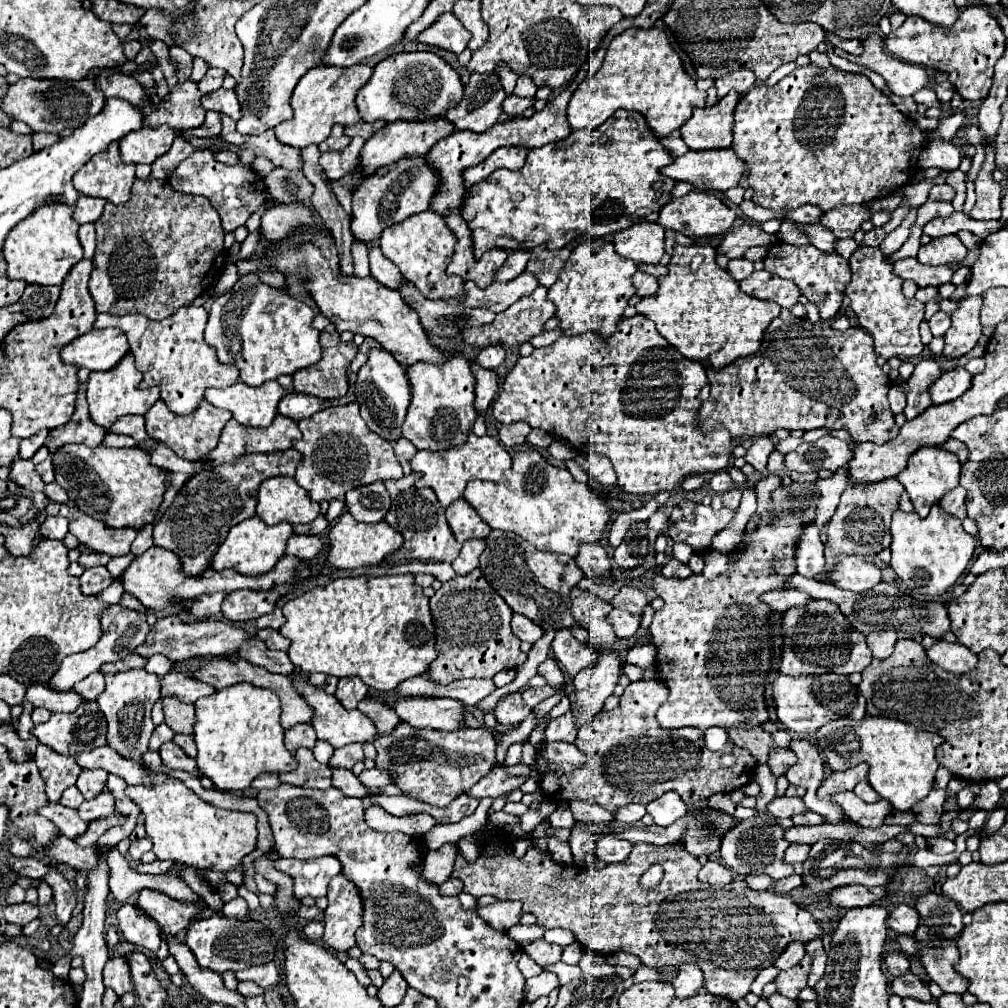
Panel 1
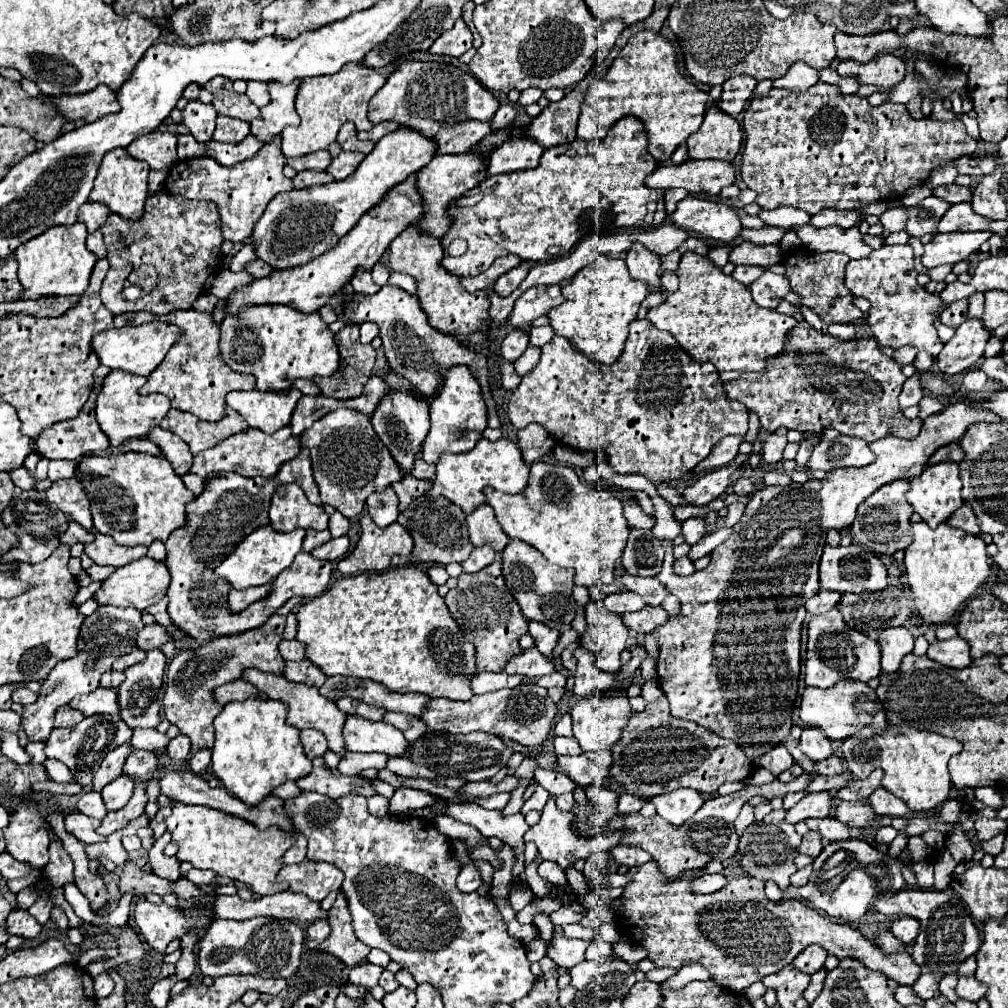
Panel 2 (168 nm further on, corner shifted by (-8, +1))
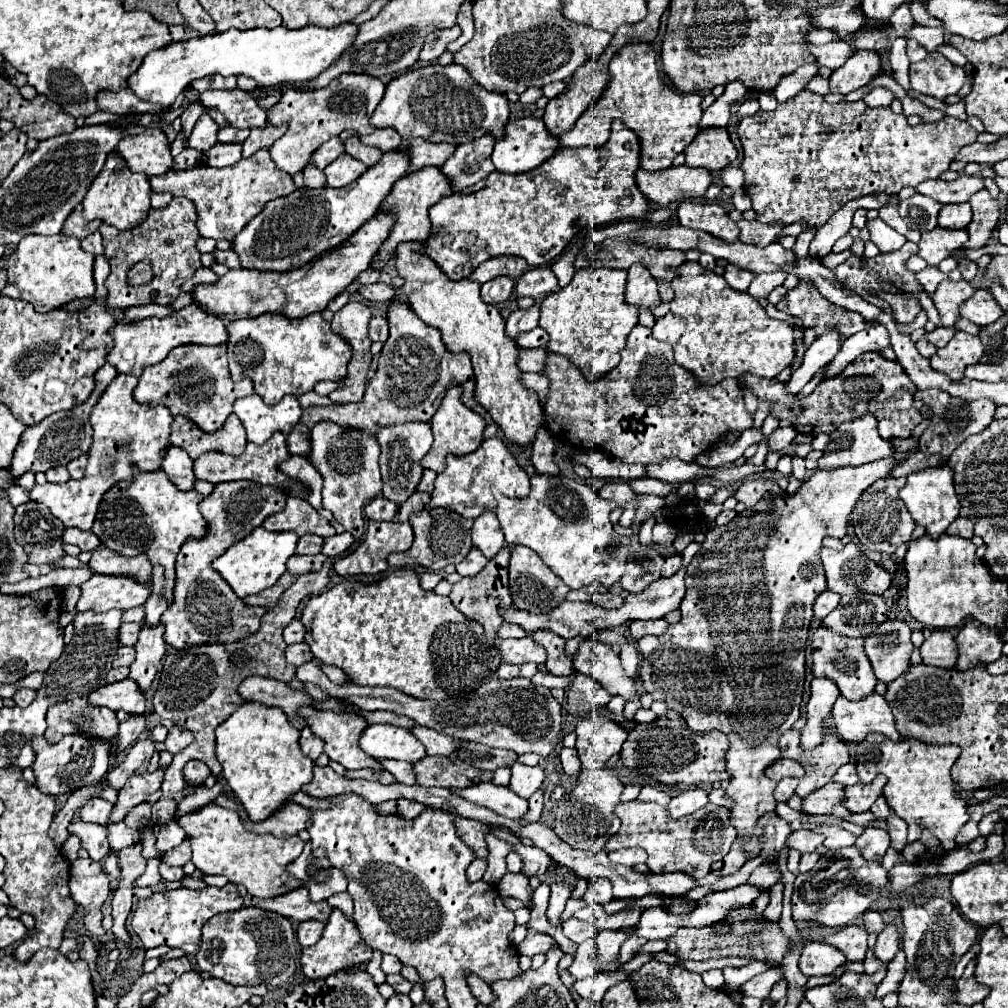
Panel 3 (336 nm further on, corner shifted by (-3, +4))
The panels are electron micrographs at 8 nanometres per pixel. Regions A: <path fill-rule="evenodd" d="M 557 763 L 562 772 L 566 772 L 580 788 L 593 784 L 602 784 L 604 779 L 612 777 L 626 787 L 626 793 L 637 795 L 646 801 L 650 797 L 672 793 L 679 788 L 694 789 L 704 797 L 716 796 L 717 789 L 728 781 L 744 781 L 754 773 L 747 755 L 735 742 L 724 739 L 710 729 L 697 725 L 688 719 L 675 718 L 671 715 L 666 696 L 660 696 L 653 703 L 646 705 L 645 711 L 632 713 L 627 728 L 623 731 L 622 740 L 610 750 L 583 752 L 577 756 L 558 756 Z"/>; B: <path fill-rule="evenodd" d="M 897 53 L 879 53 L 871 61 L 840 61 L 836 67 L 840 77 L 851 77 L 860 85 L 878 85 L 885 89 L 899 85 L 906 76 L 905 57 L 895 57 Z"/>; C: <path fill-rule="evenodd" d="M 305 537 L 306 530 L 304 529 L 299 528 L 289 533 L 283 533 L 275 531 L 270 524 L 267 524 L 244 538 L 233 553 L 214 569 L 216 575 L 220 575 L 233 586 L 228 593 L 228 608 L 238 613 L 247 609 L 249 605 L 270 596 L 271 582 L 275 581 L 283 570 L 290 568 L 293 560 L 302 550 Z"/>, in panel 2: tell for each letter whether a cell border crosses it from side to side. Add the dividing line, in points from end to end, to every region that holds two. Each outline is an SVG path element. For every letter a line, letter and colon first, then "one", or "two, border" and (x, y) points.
A: two, border (610, 749), (613, 758), (613, 763), (609, 770), (610, 776)
B: one
C: two, border (270, 584), (254, 585), (241, 589), (232, 588)

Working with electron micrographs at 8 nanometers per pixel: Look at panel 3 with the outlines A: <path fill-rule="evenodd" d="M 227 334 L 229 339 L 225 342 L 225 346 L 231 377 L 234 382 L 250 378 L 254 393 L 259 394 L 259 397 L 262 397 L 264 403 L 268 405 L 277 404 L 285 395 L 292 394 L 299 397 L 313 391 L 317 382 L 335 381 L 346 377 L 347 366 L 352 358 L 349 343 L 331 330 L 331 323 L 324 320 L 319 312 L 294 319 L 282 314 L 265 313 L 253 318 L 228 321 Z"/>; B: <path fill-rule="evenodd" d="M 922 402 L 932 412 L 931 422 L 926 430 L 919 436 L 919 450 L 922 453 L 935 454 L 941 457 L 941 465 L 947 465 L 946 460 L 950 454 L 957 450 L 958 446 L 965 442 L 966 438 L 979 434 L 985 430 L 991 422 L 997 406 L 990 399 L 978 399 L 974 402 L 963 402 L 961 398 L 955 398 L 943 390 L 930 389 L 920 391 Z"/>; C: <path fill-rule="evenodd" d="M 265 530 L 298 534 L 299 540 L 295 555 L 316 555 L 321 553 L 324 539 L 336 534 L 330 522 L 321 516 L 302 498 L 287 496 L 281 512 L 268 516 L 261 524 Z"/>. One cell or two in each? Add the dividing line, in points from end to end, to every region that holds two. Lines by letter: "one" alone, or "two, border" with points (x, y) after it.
A: one
B: one
C: two, border (299, 537), (304, 533), (315, 533), (324, 538)

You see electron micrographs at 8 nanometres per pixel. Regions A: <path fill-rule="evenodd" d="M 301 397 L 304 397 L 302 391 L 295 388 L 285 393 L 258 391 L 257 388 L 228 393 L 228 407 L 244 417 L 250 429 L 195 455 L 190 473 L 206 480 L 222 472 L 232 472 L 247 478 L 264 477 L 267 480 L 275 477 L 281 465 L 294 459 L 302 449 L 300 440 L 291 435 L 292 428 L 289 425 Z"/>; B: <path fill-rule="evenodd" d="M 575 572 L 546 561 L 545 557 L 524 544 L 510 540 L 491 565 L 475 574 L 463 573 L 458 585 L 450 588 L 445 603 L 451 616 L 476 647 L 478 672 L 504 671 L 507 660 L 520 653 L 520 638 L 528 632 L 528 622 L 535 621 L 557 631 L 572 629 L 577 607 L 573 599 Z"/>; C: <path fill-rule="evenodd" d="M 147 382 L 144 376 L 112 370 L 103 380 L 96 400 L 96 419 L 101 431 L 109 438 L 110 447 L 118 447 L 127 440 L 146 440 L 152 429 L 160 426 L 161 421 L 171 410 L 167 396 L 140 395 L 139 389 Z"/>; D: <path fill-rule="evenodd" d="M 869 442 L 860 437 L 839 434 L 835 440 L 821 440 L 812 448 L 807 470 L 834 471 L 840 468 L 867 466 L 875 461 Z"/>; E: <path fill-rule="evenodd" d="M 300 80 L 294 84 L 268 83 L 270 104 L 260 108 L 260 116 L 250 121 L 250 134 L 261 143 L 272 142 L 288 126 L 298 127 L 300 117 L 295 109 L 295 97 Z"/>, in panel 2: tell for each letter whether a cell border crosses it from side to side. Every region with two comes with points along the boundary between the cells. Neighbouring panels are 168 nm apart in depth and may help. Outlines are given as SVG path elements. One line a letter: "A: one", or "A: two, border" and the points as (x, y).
A: two, border (289, 426), (282, 426), (270, 434), (266, 434), (256, 428), (250, 428)
B: two, border (502, 554), (501, 573), (505, 584), (510, 594), (516, 600), (520, 612), (528, 621)
C: one
D: one
E: one

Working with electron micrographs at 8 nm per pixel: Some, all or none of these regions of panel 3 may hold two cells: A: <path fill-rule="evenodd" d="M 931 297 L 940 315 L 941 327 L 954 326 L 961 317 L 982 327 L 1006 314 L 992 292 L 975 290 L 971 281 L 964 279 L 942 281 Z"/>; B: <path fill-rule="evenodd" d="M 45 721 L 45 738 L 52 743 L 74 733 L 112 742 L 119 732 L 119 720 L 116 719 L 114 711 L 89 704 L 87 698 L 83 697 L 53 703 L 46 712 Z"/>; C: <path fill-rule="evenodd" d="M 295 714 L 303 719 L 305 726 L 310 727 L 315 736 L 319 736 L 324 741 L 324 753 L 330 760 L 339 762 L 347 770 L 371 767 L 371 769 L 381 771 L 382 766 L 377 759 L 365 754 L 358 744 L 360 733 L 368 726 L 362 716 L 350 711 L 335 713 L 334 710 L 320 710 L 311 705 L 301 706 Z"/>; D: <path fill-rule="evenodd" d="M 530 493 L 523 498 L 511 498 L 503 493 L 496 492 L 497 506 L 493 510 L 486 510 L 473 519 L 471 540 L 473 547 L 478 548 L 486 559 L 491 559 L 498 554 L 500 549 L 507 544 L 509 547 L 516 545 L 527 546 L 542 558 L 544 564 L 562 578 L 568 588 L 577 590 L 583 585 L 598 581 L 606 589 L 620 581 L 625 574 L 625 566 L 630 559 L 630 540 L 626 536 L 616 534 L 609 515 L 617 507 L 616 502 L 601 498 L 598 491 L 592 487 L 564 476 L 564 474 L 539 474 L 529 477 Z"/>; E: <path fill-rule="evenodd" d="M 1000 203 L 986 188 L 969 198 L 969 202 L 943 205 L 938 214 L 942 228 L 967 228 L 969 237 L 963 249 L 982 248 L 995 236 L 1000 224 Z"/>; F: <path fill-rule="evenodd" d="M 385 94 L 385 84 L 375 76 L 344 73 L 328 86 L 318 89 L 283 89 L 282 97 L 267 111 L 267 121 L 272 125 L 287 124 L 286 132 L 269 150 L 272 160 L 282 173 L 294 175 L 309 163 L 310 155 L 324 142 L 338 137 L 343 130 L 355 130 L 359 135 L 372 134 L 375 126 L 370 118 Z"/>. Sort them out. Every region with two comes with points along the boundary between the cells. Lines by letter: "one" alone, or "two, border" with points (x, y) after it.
A: two, border (975, 290), (959, 306), (958, 312), (961, 316)
B: one
C: one
D: two, border (493, 510), (501, 527), (506, 543)
E: two, border (969, 202), (972, 216), (967, 227)
F: one

